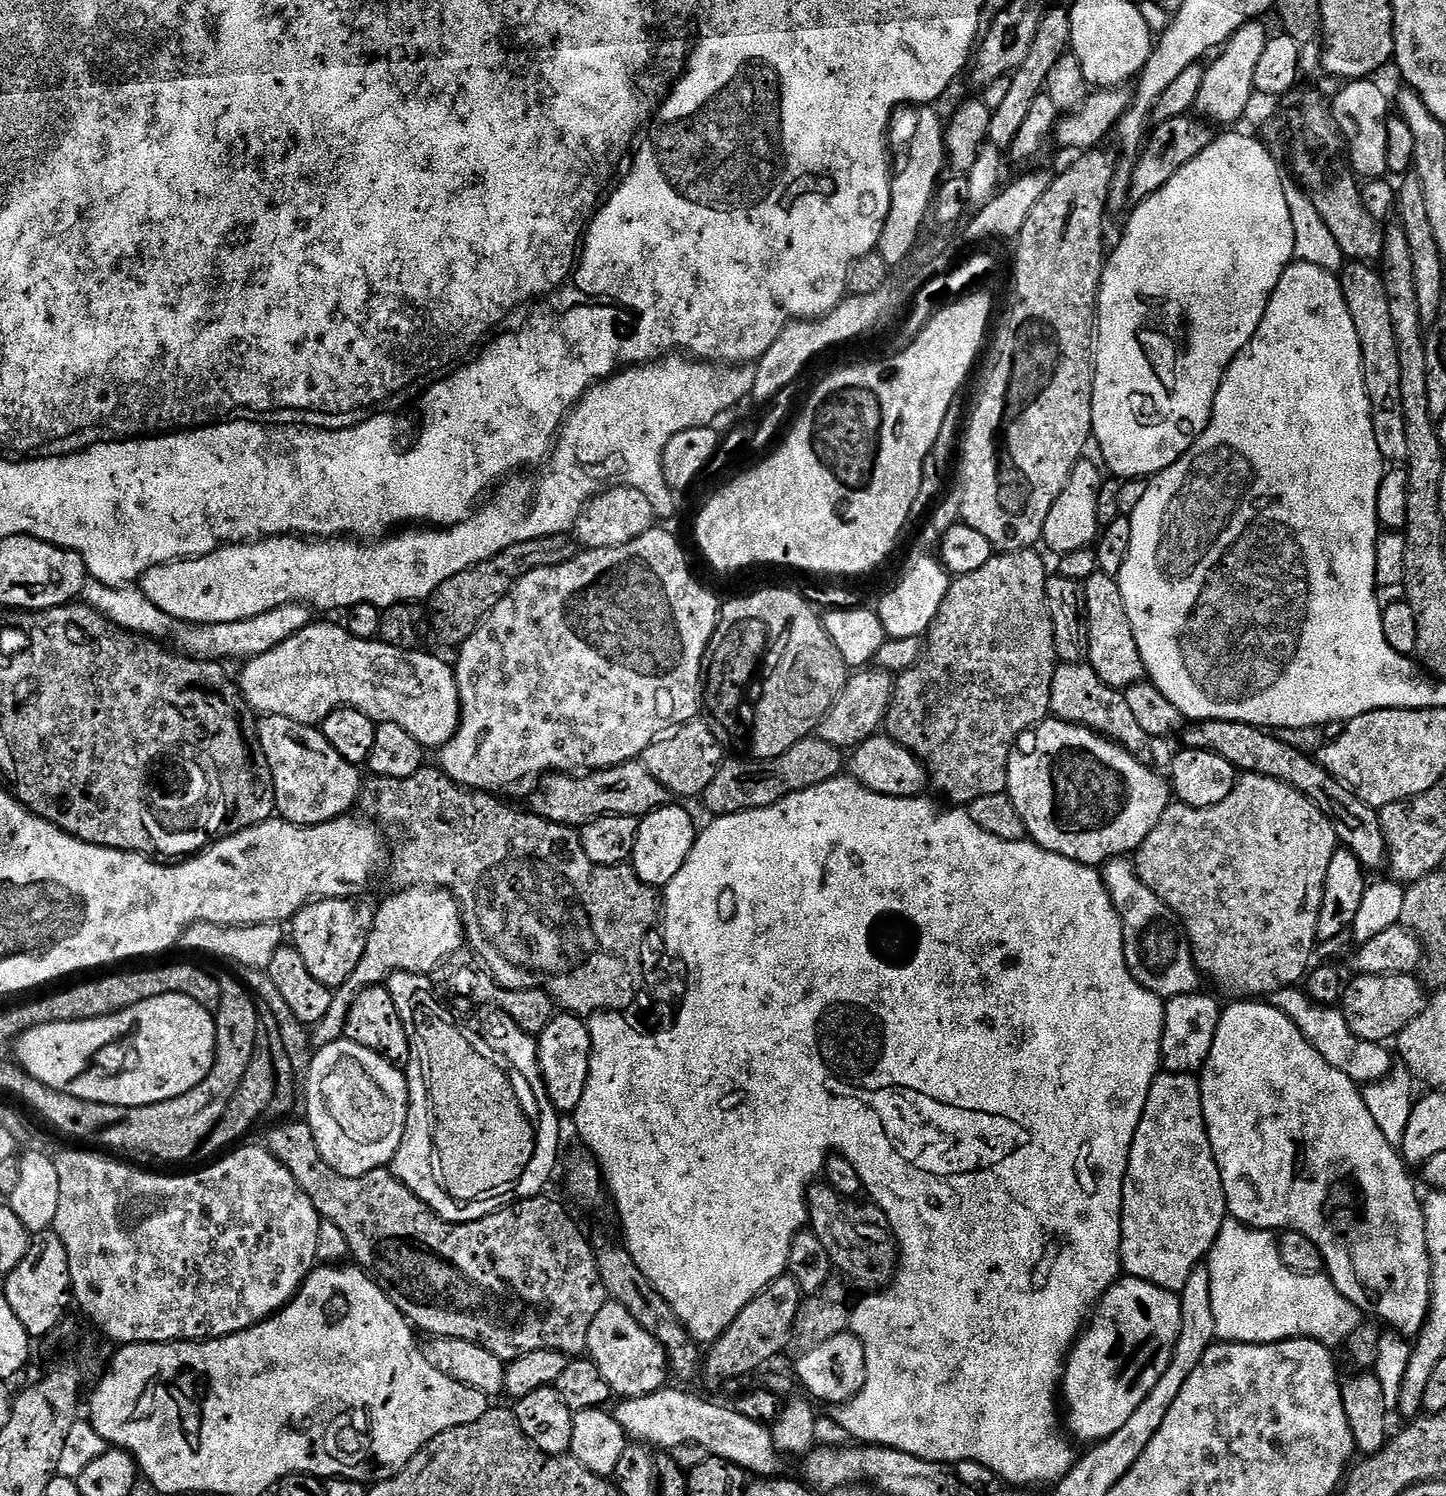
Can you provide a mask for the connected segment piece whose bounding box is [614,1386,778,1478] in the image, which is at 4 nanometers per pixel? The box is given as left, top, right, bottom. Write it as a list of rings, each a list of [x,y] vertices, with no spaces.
[[[665,1386],[658,1392],[651,1392],[645,1396],[629,1396],[619,1401],[620,1405],[614,1408],[614,1415],[618,1426],[622,1426],[624,1433],[633,1441],[643,1442],[645,1445],[653,1446],[657,1444],[660,1450],[670,1450],[682,1442],[698,1442],[698,1446],[706,1446],[709,1456],[717,1456],[726,1462],[738,1465],[745,1473],[756,1478],[772,1478],[777,1475],[776,1443],[772,1437],[771,1427],[767,1423],[742,1418],[742,1414],[736,1412],[735,1407],[723,1408],[720,1404],[711,1404],[708,1400],[703,1400],[700,1396],[691,1396],[688,1392],[683,1392],[680,1388]]]

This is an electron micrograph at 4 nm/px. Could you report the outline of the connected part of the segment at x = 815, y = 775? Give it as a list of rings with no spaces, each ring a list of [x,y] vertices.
[[[818,734],[795,742],[784,754],[769,760],[736,759],[740,760],[725,759],[718,774],[714,774],[714,782],[710,782],[710,786],[706,786],[704,791],[702,803],[712,811],[713,817],[774,806],[790,794],[810,790],[810,786],[818,786],[827,780],[835,780],[846,768],[846,756],[842,749],[830,746],[830,742],[826,742]]]

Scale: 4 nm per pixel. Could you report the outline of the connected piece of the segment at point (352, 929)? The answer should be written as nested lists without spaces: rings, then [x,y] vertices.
[[[356,898],[313,900],[305,904],[290,921],[291,943],[298,954],[302,954],[310,974],[333,990],[346,982],[350,974],[354,974],[354,966],[362,962],[362,954],[370,938],[374,908],[373,905],[359,904],[358,901]]]

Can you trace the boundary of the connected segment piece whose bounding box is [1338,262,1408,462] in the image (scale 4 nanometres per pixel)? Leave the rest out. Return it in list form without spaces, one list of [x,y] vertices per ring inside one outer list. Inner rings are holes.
[[[1348,262],[1338,273],[1340,289],[1346,298],[1350,318],[1354,318],[1354,330],[1358,330],[1358,342],[1364,359],[1366,394],[1370,398],[1370,410],[1374,422],[1374,438],[1385,461],[1407,461],[1406,426],[1402,418],[1402,394],[1398,378],[1398,342],[1394,338],[1394,322],[1390,322],[1390,306],[1386,302],[1386,286],[1379,271],[1368,262]]]

